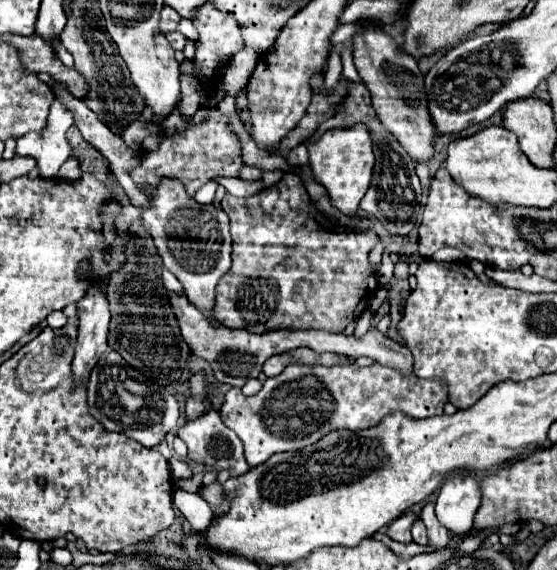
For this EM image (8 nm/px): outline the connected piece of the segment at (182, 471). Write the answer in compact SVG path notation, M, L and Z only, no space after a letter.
M171 459L169 465L171 465L171 475L173 475L173 479L179 479L179 477L187 479L187 477L191 477L191 469L189 469L187 463L183 463L183 461L179 461L179 459Z

